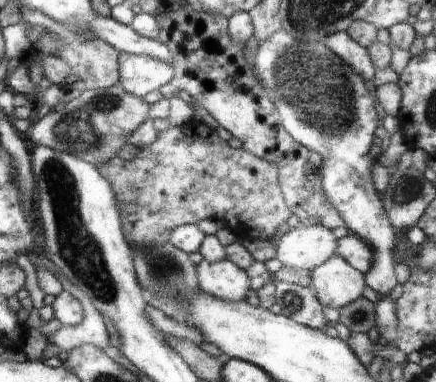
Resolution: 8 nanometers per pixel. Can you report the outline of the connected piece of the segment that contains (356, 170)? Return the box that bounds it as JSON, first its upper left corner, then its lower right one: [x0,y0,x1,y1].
[254,31,398,295]

